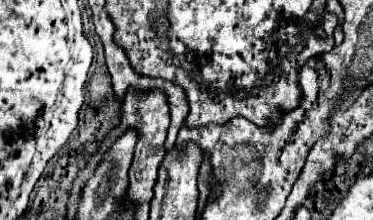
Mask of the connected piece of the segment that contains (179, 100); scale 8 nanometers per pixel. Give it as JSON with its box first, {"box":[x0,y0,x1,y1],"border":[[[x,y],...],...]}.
{"box":[166,85,186,153],"border":[[[178,85],[172,87],[170,95],[166,97],[168,103],[170,103],[170,127],[168,127],[168,137],[166,137],[166,153],[172,151],[174,143],[176,143],[176,135],[178,135],[178,129],[182,127],[182,121],[186,119],[186,95],[182,89],[178,89]]]}

